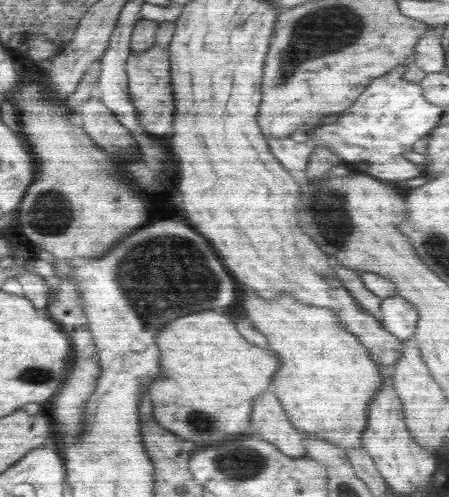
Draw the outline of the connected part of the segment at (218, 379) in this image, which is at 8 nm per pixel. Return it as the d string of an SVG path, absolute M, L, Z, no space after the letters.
M201 311L185 315L165 325L157 333L157 347L161 351L161 375L152 381L148 394L153 403L153 415L156 422L179 439L193 441L195 448L207 448L219 445L221 441L233 439L237 433L245 435L250 423L252 403L255 397L271 390L272 375L279 370L277 357L267 351L247 343L235 325L234 319L227 319L215 311Z

